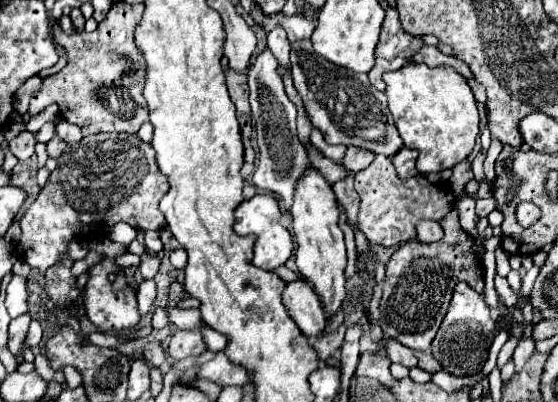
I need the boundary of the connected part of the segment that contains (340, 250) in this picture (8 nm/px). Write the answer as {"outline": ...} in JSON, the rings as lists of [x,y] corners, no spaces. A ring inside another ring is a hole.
{"outline":[[[314,167],[304,169],[302,177],[296,181],[294,203],[290,207],[290,215],[294,219],[294,241],[296,241],[296,267],[302,277],[310,279],[324,303],[328,315],[334,315],[344,297],[344,267],[346,267],[346,247],[344,233],[338,225],[340,221],[340,205],[330,187],[330,183],[322,177],[322,173]]]}

